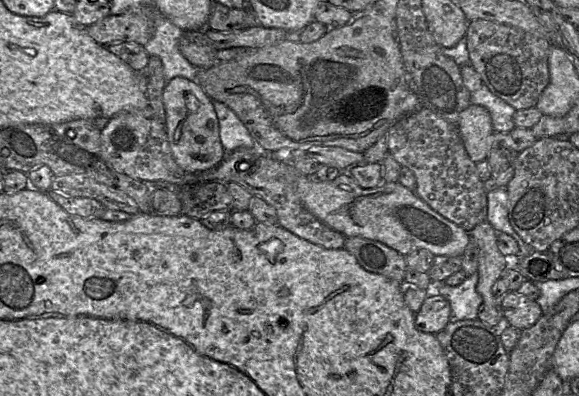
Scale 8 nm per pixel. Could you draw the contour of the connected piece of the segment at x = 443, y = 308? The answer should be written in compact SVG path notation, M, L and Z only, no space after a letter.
M430 291L415 315L415 327L425 333L437 334L451 321L449 302L440 294Z

